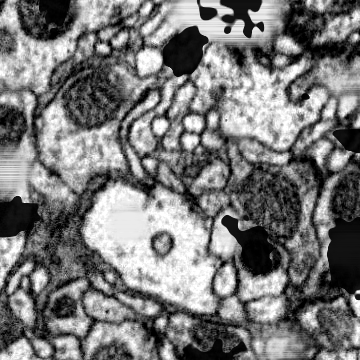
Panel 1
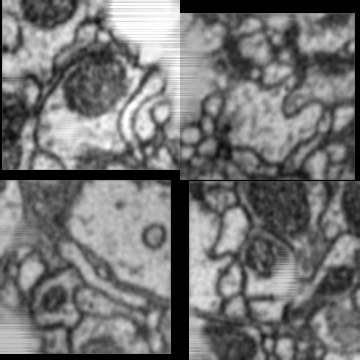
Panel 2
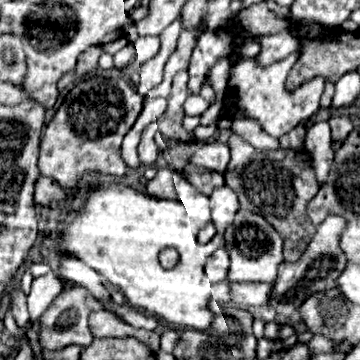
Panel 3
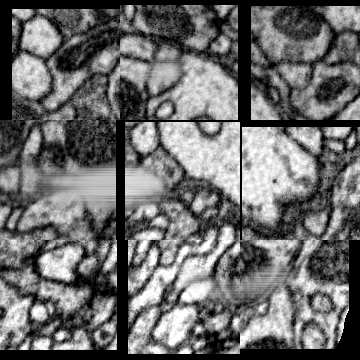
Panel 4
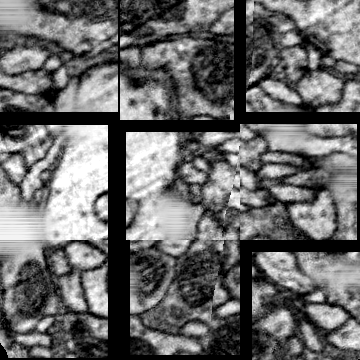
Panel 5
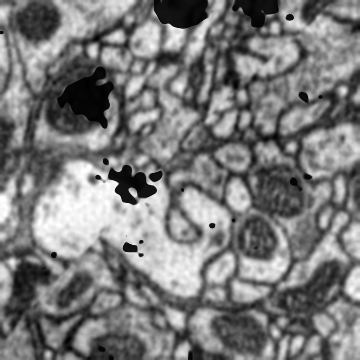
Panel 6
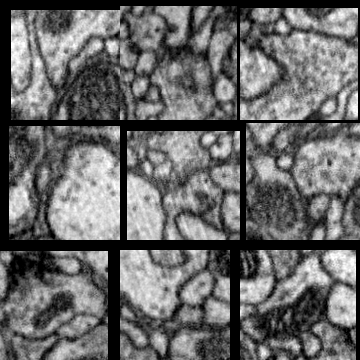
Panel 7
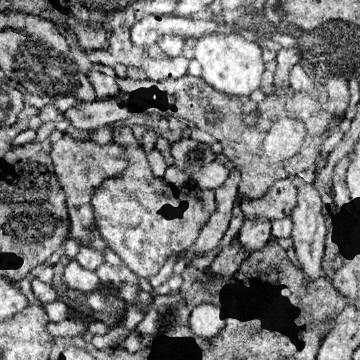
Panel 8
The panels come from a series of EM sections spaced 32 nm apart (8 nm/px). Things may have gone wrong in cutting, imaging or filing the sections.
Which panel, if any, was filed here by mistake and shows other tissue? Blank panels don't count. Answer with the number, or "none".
8

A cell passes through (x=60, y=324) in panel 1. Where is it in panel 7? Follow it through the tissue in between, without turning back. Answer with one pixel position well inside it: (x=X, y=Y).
(x=40, y=301)

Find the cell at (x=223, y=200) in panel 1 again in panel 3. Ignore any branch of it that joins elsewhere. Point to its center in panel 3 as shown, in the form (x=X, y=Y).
(x=204, y=181)

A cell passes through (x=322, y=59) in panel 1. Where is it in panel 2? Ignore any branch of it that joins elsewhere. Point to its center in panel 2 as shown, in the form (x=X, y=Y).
(x=324, y=80)

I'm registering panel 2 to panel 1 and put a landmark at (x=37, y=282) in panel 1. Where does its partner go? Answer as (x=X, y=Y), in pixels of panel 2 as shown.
(x=28, y=275)

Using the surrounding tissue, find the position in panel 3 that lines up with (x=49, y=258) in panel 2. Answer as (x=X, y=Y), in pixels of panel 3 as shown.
(x=62, y=280)

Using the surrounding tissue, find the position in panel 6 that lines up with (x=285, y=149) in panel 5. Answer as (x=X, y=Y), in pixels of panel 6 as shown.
(x=186, y=82)

